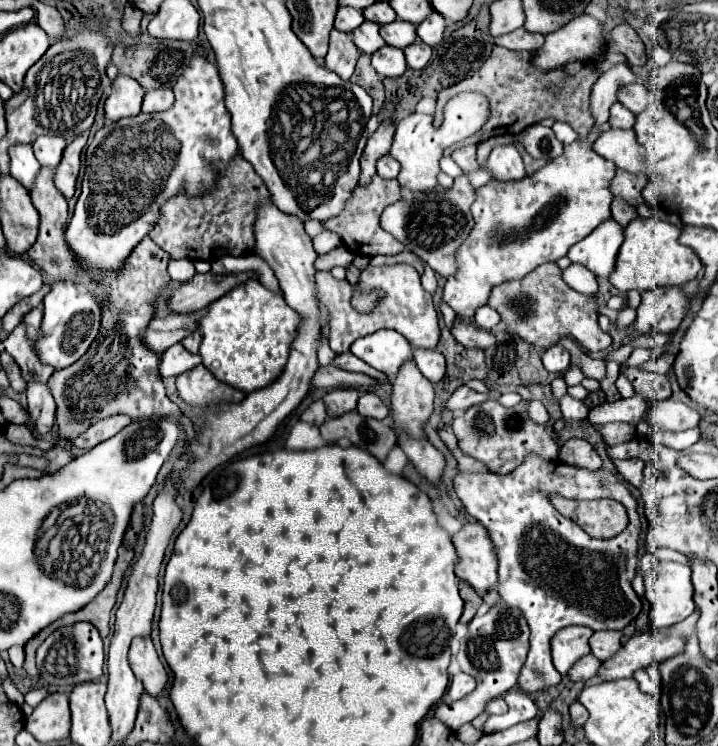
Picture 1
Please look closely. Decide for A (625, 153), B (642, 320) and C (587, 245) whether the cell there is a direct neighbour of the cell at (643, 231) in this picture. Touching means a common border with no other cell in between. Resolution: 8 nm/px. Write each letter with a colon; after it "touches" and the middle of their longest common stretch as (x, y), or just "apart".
A: apart
B: touches (662, 287)
C: touches (617, 253)

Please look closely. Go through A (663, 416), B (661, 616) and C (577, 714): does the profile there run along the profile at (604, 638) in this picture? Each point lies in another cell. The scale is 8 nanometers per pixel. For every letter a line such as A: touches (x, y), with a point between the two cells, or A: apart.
A: apart
B: apart
C: apart

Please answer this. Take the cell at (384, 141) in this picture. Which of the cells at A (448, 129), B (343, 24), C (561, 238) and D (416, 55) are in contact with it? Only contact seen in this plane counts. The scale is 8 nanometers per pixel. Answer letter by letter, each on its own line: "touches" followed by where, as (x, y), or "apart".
A: touches (392, 139)
B: apart
C: apart
D: apart

